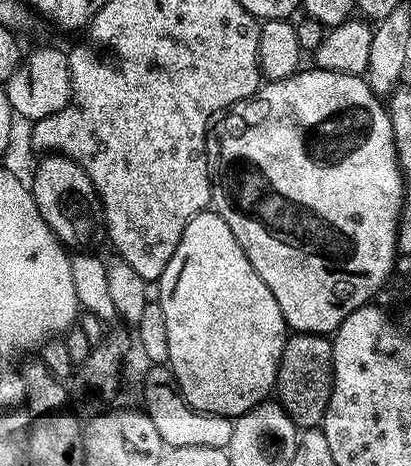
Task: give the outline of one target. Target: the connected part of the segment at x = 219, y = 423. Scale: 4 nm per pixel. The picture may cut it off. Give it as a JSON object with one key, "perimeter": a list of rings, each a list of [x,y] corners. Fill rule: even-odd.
{"perimeter":[[[152,368],[148,379],[144,382],[143,409],[154,420],[154,428],[158,428],[158,436],[162,436],[165,447],[185,446],[219,446],[227,447],[232,435],[233,419],[223,414],[206,414],[202,410],[195,410],[186,401],[183,394],[174,385],[173,379],[160,368]]]}

